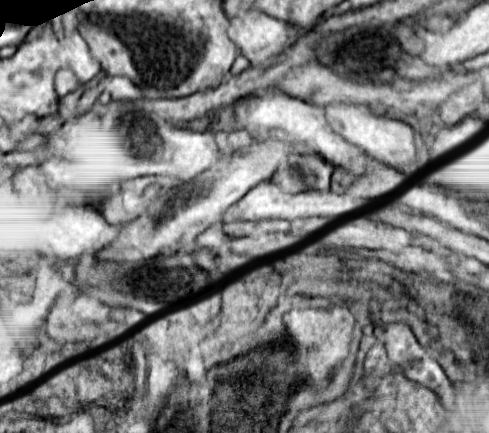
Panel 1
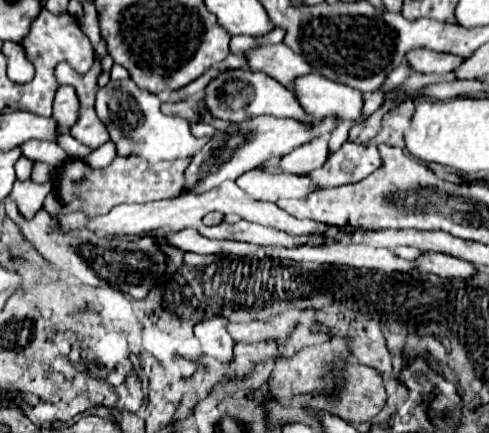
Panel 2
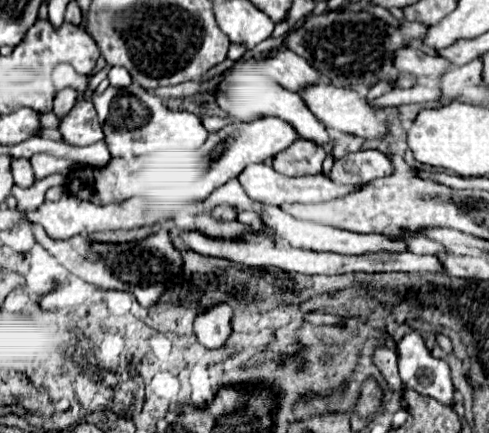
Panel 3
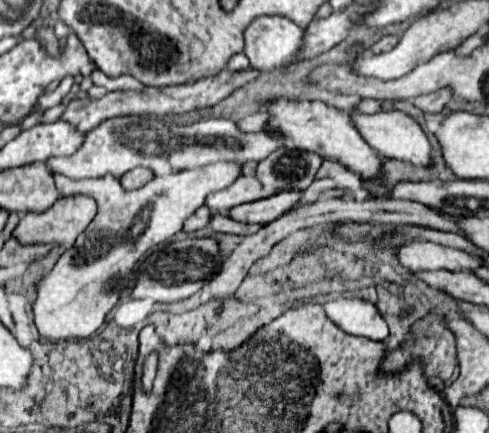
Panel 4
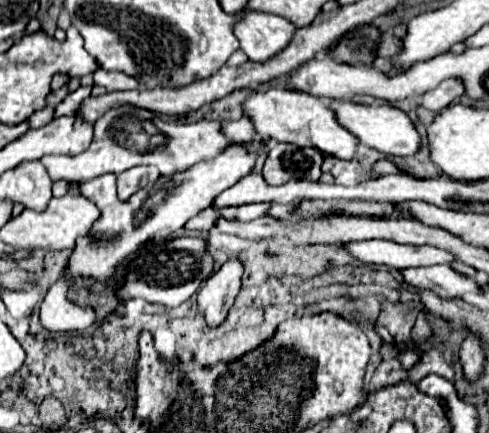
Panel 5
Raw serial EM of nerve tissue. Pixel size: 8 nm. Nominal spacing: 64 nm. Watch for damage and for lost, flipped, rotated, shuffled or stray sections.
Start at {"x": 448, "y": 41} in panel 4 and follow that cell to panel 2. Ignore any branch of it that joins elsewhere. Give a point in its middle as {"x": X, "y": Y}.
{"x": 488, "y": 1}

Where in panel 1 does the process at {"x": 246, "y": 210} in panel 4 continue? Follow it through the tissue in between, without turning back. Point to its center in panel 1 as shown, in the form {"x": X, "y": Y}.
{"x": 236, "y": 229}

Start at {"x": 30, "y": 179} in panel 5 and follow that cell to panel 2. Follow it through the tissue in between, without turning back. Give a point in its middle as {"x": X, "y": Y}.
{"x": 24, "y": 167}

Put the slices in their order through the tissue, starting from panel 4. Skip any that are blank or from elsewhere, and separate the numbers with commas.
4, 5, 1, 3, 2

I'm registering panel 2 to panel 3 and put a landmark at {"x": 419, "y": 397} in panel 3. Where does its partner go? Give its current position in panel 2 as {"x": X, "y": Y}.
{"x": 417, "y": 397}

